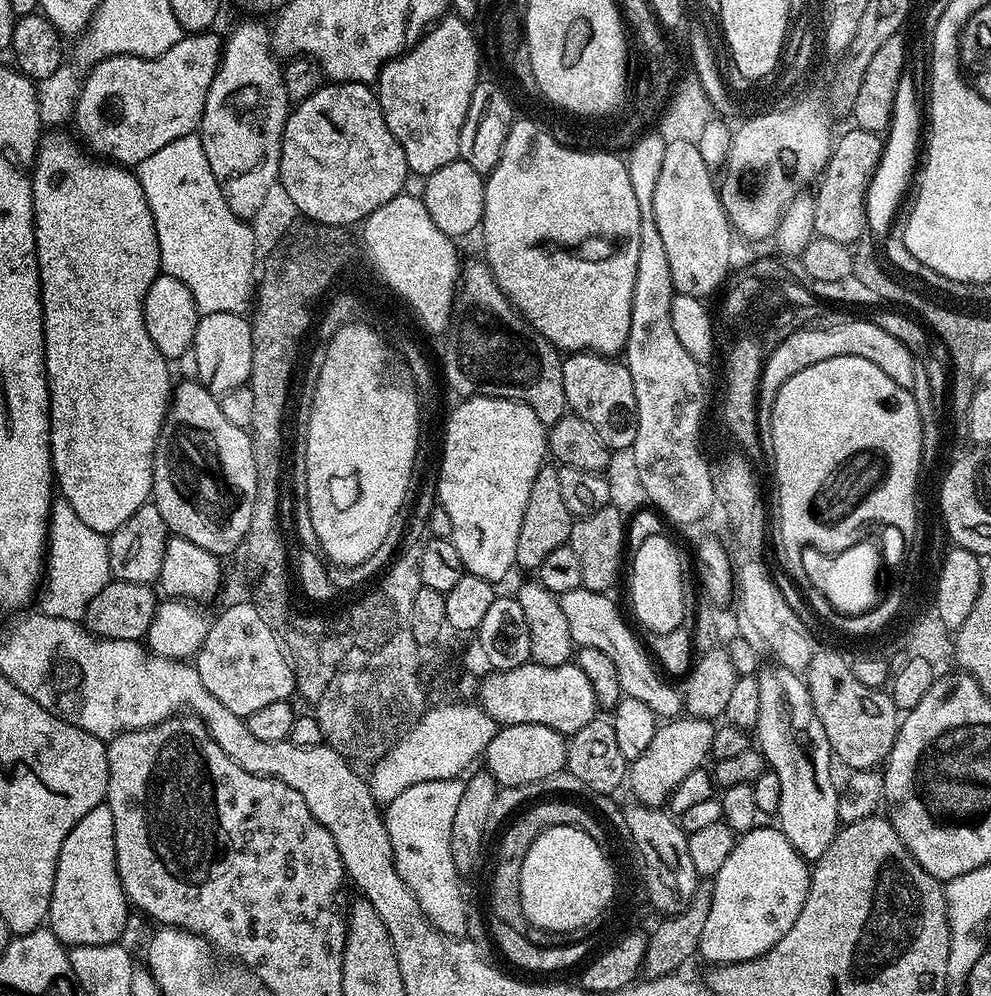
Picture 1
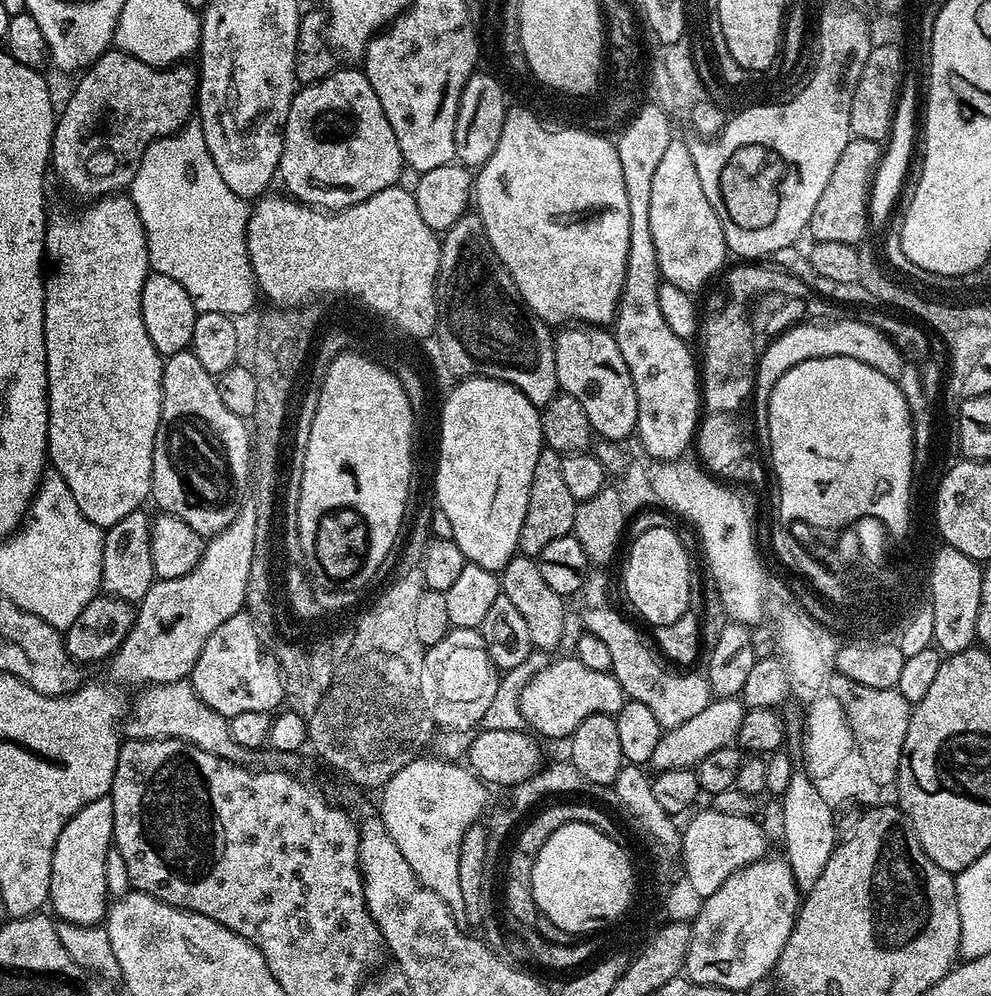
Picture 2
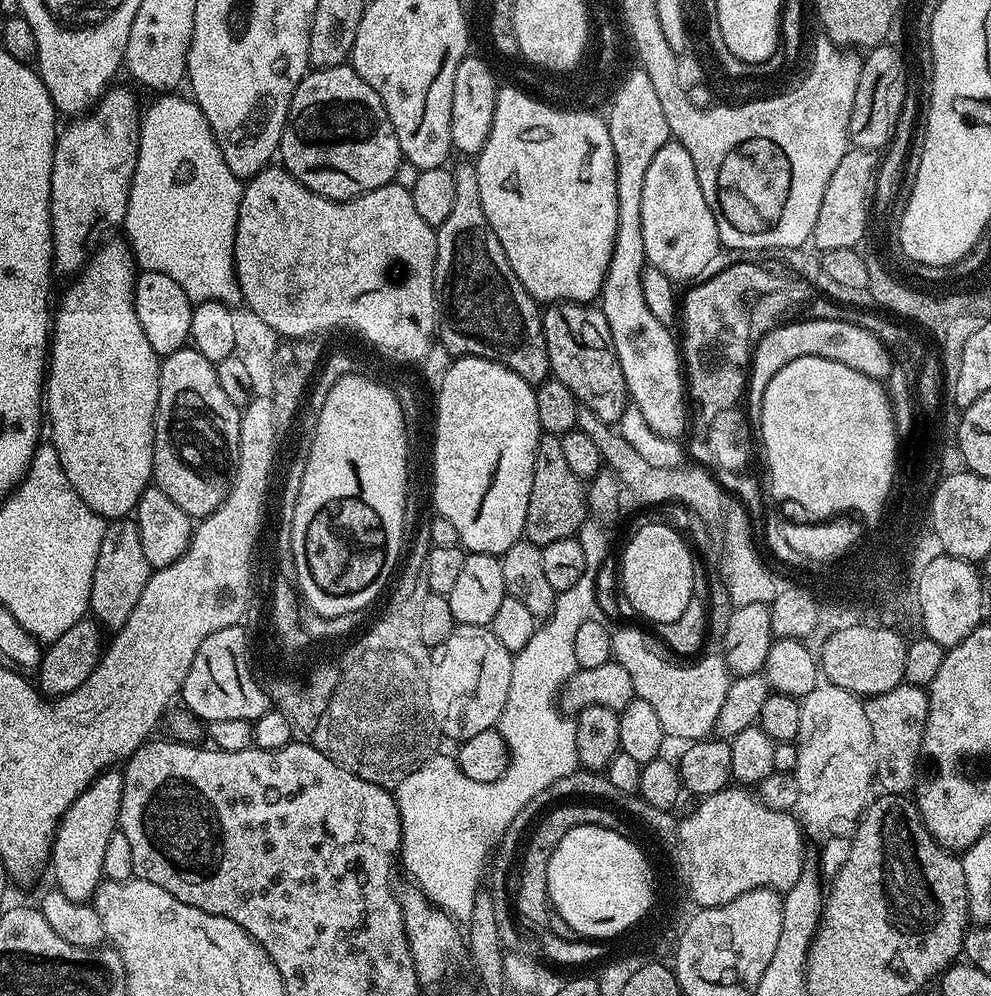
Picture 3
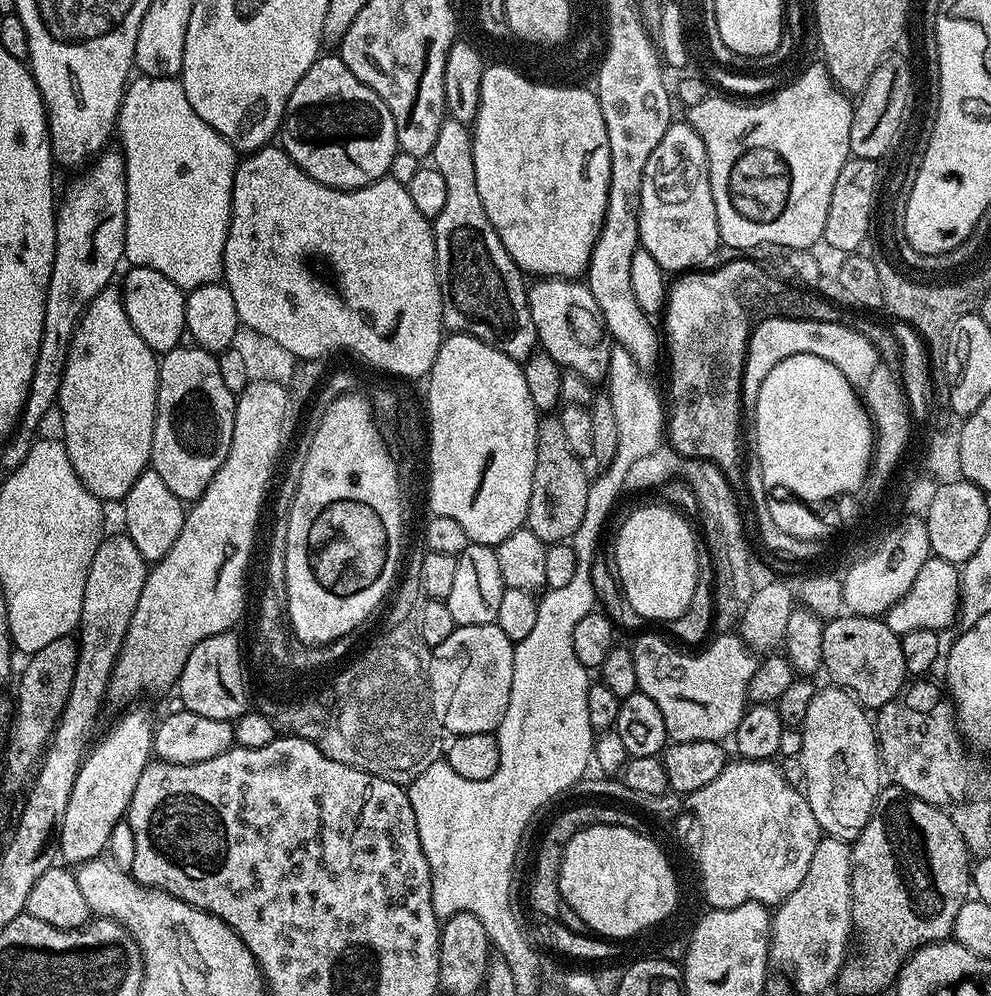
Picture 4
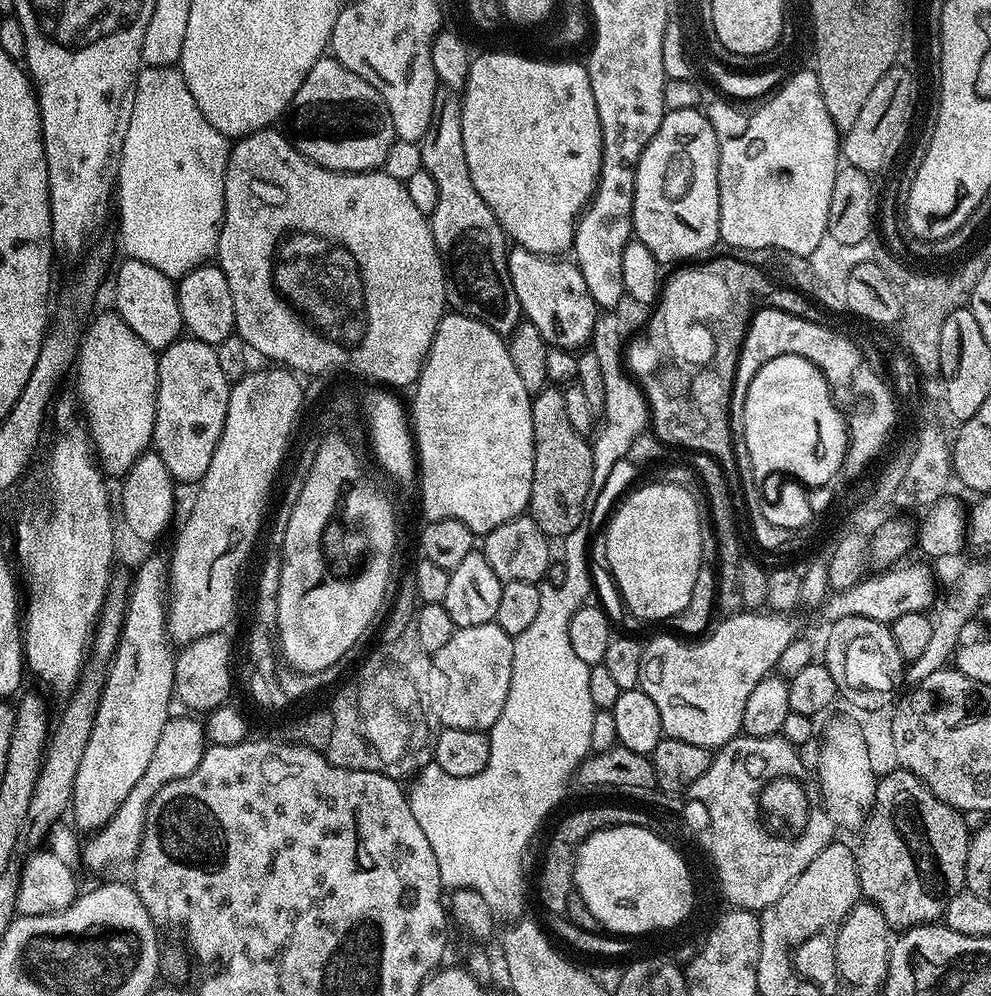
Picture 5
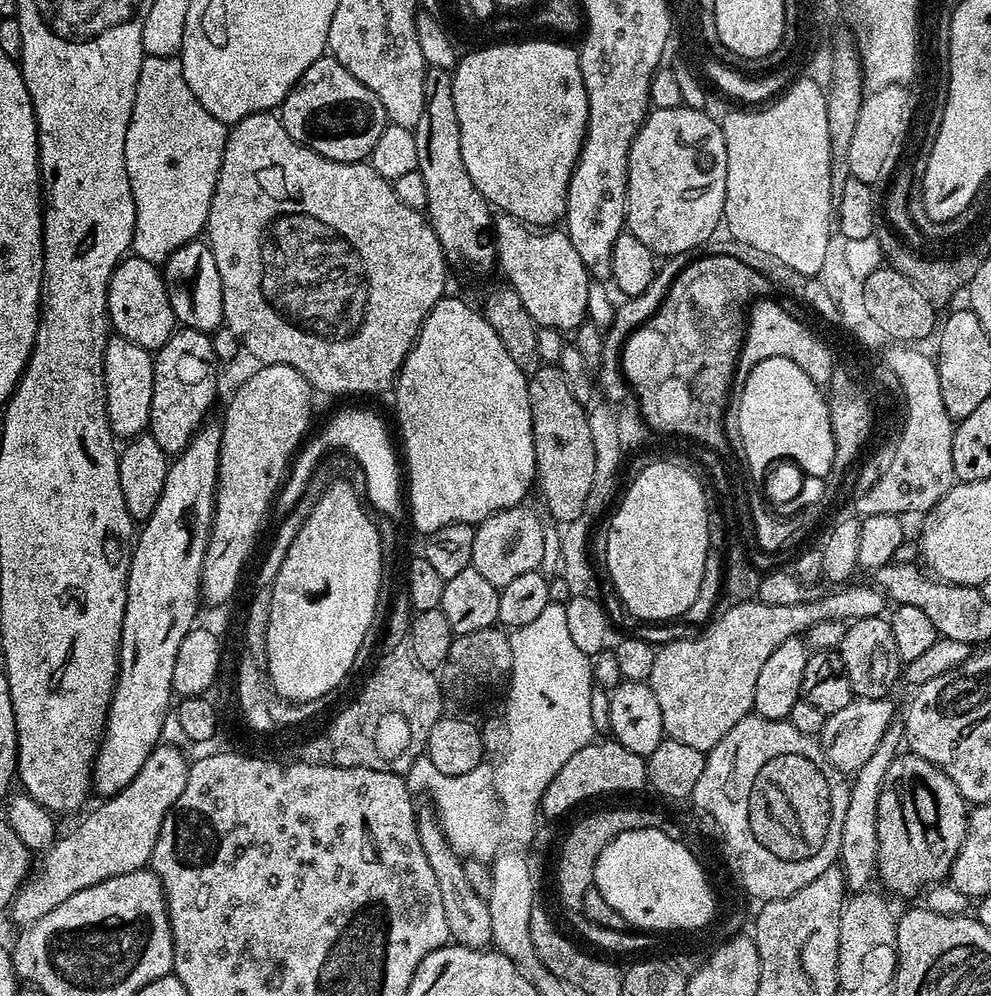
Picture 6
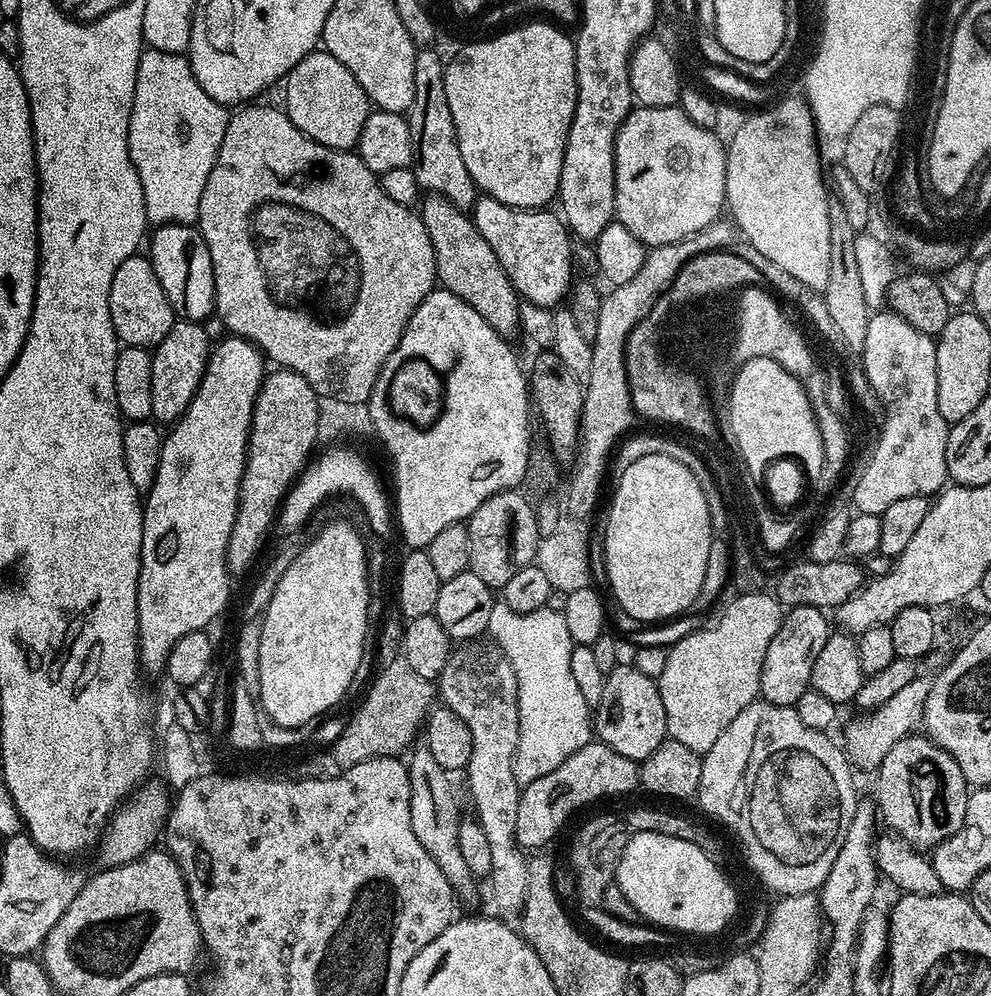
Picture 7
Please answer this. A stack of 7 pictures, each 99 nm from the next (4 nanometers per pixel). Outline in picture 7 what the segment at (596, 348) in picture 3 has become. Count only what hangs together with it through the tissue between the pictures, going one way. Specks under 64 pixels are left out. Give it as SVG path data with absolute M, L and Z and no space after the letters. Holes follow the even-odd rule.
M480 194L470 215L478 226L478 234L490 242L490 250L494 250L498 262L502 262L502 270L506 270L516 287L516 295L527 303L555 309L565 303L574 279L574 240L563 219L555 211L548 211L552 210L511 208L493 196Z

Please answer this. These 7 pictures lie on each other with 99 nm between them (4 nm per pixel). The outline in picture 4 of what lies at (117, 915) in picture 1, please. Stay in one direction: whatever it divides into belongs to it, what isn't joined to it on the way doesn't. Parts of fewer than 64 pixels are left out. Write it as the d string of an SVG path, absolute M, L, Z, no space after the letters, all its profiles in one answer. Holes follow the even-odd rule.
M132 706L124 712L112 724L112 729L89 747L82 766L78 770L78 778L74 778L74 790L70 790L70 803L66 805L66 818L62 818L60 835L58 837L58 852L69 860L69 865L84 864L87 860L95 860L100 852L112 840L116 827L128 815L128 807L134 798L134 790L138 787L138 778L142 778L142 770L153 759L152 733L154 731L154 719L144 708Z

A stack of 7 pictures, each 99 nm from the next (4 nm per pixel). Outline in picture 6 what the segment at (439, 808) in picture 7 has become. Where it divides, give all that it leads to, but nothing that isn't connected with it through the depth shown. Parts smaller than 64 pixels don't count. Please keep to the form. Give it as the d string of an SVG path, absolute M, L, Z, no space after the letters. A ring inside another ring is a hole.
M428 806L417 809L419 842L426 853L427 862L437 879L441 891L442 910L445 911L449 937L467 948L485 948L491 945L493 927L490 921L490 910L487 899L475 893L466 879L463 859L449 846L444 831L440 828L435 811Z

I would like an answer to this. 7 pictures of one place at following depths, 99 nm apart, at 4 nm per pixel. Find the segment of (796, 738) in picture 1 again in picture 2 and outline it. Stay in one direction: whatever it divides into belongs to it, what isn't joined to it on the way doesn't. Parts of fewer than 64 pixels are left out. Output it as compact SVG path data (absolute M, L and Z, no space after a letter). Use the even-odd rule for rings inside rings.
M793 771L790 786L782 795L784 802L784 817L780 824L784 827L783 859L788 861L794 874L794 882L801 893L807 894L818 882L822 870L826 870L826 862L830 862L830 854L836 849L837 817L832 817L833 809L823 800L814 782L803 771Z

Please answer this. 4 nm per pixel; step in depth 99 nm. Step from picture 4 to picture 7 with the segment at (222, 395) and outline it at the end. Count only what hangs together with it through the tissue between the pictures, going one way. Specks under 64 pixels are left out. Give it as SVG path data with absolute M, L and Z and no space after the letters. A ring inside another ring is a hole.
M177 319L170 334L166 334L166 338L162 338L162 342L157 344L152 352L150 390L152 391L151 419L153 421L168 426L179 420L180 415L190 406L202 382L204 368L208 364L209 351L210 341L203 323Z

